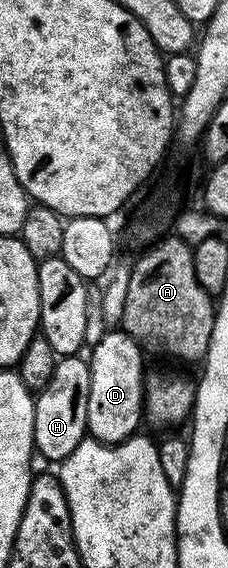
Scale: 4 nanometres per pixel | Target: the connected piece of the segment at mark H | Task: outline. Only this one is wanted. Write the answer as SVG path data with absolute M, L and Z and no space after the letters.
M61 356L51 380L36 395L33 404L33 445L35 450L58 464L71 455L87 436L87 396L91 392L89 363L81 356Z

